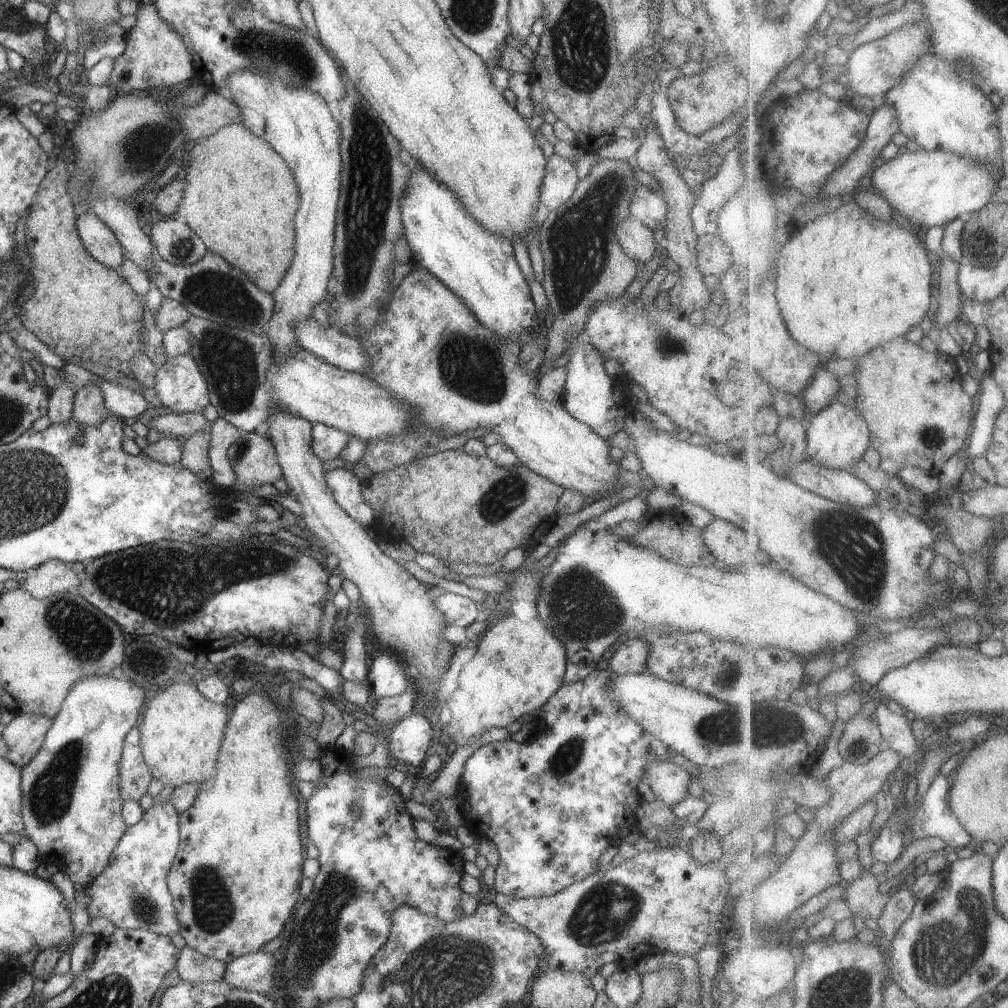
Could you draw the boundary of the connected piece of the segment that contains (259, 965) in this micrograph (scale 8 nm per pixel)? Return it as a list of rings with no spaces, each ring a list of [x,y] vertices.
[[[256,951],[235,958],[225,968],[223,981],[232,988],[269,995],[274,988],[273,968],[276,962],[270,953]]]

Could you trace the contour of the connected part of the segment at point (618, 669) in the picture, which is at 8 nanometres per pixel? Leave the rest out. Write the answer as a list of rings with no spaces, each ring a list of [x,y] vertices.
[[[624,638],[622,645],[608,660],[608,670],[616,675],[639,675],[648,672],[651,646],[644,639]]]

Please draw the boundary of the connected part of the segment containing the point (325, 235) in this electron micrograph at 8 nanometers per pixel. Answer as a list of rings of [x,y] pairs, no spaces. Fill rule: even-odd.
[[[258,67],[238,69],[226,76],[225,90],[214,90],[226,97],[230,97],[240,108],[243,125],[262,140],[266,140],[290,167],[293,172],[300,197],[300,206],[294,217],[295,245],[292,264],[282,279],[278,288],[271,294],[273,298],[273,315],[266,328],[266,336],[270,344],[280,357],[288,357],[293,351],[301,348],[295,333],[298,321],[312,318],[314,307],[322,302],[327,294],[329,280],[334,270],[334,235],[337,219],[337,202],[339,201],[341,183],[341,128],[332,118],[327,102],[306,86],[285,85],[284,80],[275,77],[270,68],[268,72]]]

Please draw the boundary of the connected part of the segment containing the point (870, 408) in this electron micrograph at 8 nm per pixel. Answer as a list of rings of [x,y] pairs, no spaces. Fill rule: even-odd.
[[[902,337],[854,360],[858,363],[855,376],[860,394],[856,407],[867,418],[873,432],[873,447],[882,456],[880,468],[899,476],[904,467],[915,466],[940,477],[949,460],[970,445],[978,406],[978,397],[970,396],[964,390],[957,357],[940,351],[929,352]]]

